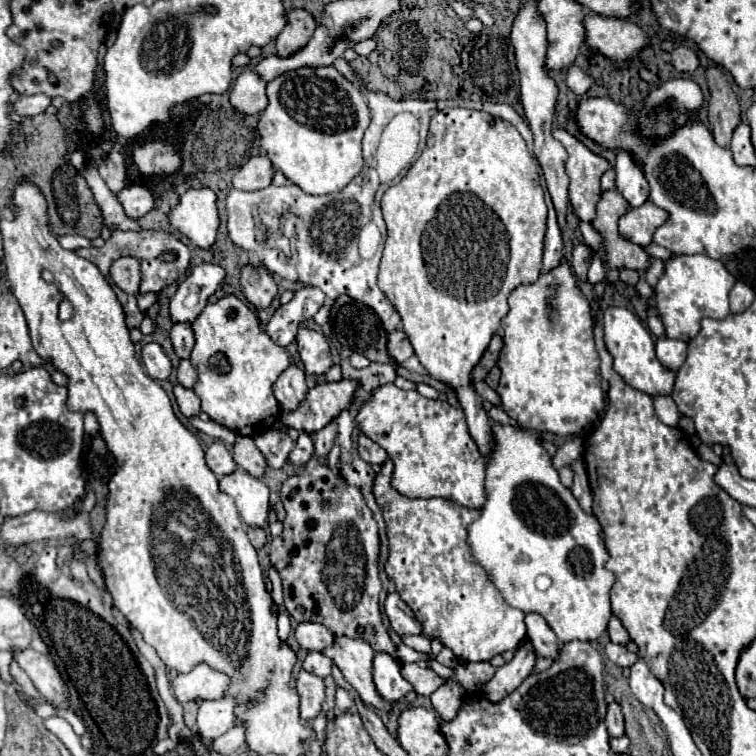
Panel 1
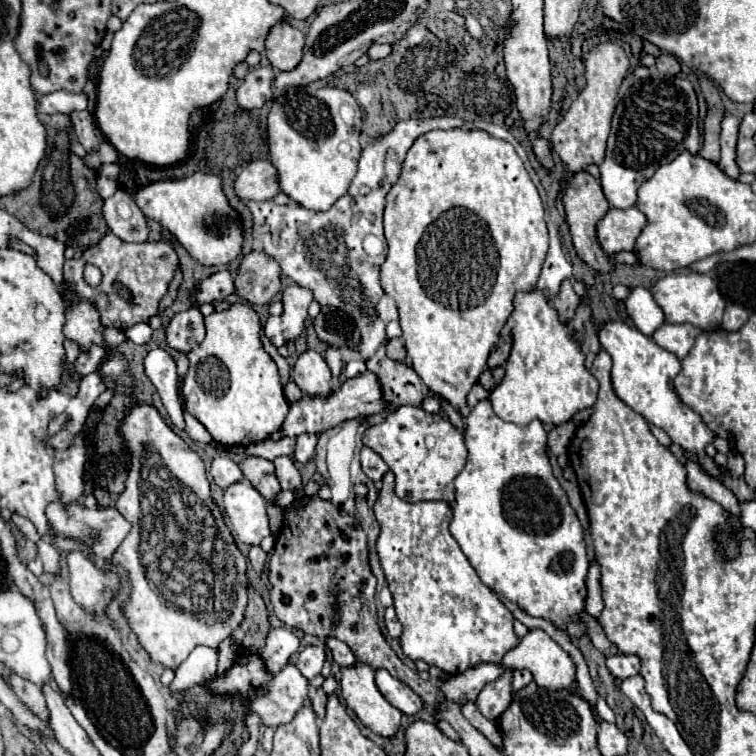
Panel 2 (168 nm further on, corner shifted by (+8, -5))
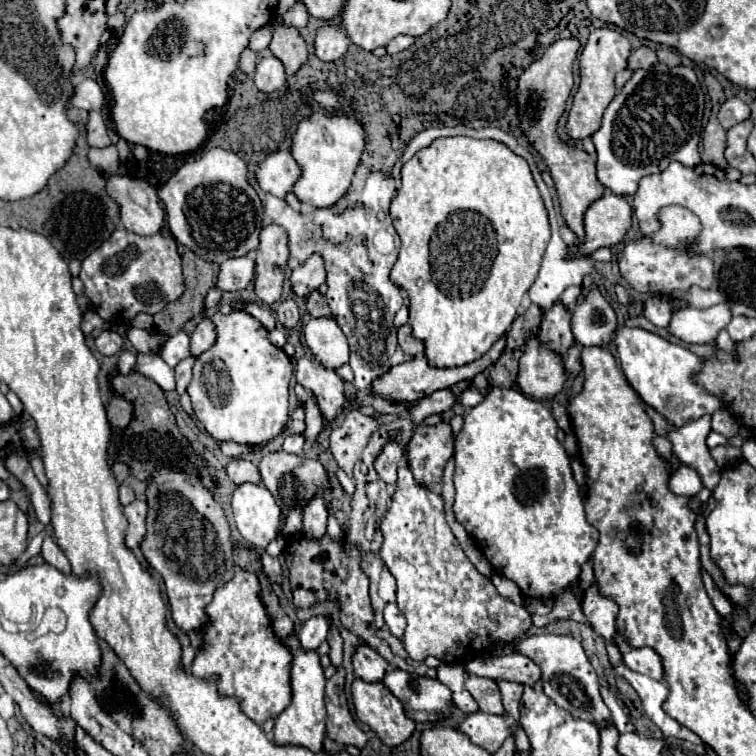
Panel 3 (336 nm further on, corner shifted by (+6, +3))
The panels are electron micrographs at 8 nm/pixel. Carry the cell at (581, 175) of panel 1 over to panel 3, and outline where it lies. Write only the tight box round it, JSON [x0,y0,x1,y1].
[566,28,632,140]

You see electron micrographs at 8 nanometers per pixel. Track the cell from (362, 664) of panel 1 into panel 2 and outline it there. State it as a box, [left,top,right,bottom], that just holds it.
[342,662,402,736]

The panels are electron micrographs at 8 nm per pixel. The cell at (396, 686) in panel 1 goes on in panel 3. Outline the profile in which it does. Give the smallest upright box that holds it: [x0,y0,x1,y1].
[384,670,452,722]

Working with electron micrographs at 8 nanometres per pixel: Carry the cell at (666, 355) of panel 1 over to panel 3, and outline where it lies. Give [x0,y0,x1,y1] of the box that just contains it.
[668,302,732,344]

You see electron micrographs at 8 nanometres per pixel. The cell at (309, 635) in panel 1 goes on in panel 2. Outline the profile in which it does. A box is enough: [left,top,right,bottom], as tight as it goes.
[324,638,356,666]

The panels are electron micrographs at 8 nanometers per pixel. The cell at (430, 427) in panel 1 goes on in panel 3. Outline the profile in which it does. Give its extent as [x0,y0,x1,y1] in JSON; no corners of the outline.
[406,422,454,486]

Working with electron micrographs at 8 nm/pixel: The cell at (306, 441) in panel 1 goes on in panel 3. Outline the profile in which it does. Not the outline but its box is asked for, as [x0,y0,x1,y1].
[304,396,324,440]

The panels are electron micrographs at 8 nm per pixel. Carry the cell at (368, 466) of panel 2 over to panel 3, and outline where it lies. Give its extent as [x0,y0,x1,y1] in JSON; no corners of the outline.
[376,444,404,484]

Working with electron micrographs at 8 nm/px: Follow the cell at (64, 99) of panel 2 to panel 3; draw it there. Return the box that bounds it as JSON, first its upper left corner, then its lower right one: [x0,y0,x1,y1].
[72,80,104,112]

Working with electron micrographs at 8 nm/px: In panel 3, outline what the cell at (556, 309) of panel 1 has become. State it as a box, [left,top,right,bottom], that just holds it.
[518,338,566,400]

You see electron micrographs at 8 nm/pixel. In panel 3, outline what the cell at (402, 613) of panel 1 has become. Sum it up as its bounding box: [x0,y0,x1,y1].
[384,602,406,638]

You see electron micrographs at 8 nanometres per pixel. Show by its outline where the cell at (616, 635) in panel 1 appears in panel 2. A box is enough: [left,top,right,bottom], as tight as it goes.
[586,560,602,620]

